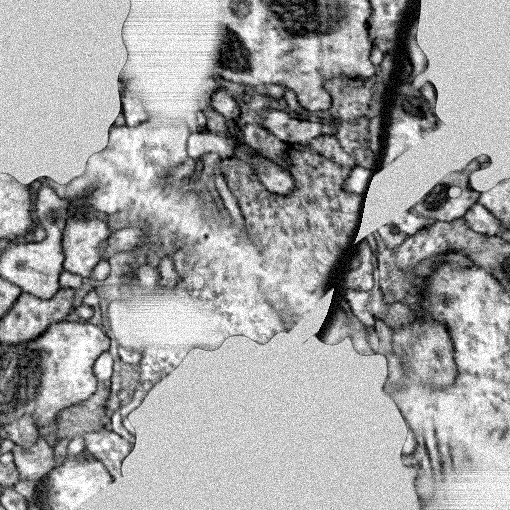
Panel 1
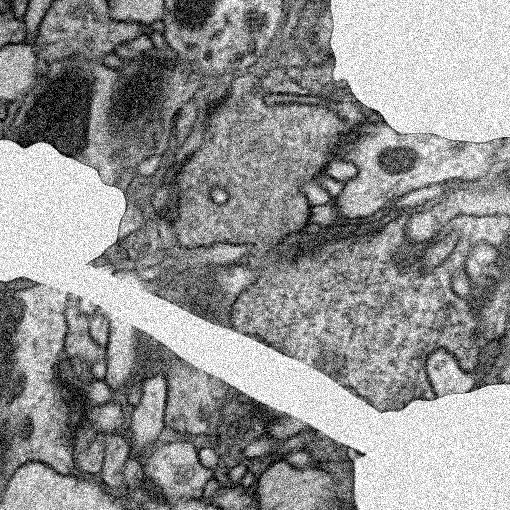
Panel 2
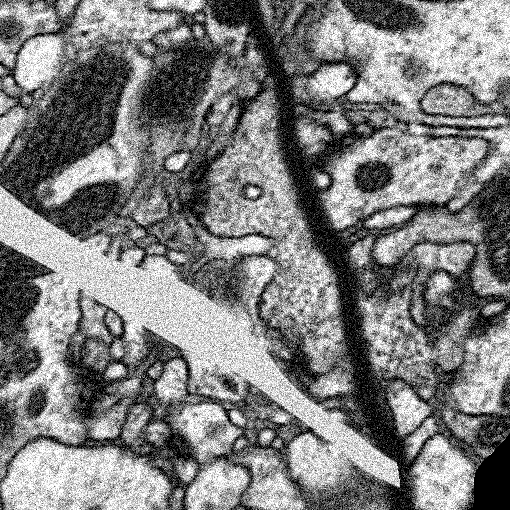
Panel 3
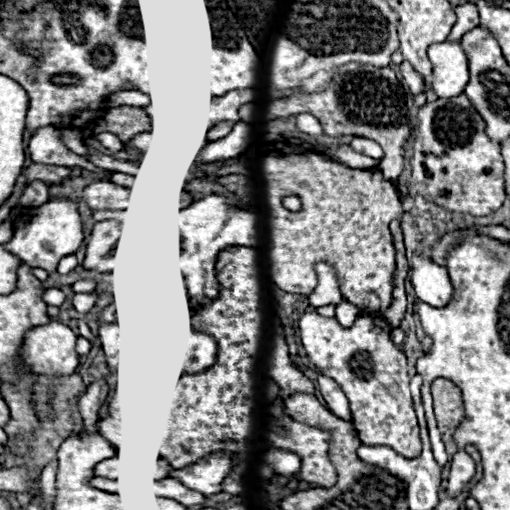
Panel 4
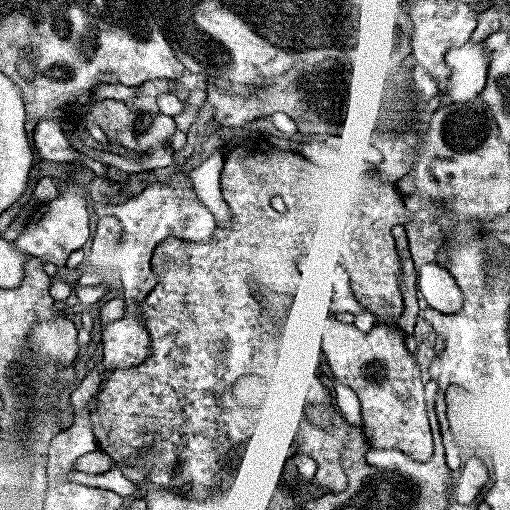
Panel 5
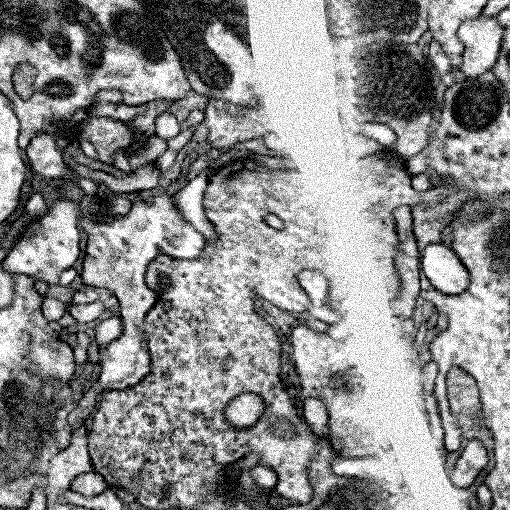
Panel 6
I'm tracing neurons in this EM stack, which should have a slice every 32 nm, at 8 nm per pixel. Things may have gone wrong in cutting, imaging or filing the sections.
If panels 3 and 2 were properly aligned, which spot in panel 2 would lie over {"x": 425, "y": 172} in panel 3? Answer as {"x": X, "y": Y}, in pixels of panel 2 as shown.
{"x": 448, "y": 153}

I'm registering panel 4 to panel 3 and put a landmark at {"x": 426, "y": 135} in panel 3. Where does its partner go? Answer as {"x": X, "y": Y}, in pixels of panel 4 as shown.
{"x": 411, "y": 397}

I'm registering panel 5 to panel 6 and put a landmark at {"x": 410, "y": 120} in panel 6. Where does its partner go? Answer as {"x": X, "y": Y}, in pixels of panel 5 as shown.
{"x": 396, "y": 142}

